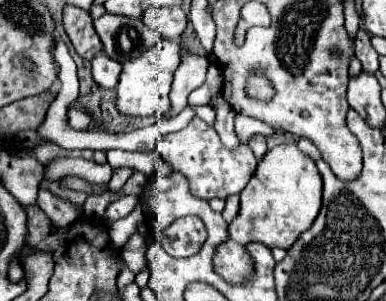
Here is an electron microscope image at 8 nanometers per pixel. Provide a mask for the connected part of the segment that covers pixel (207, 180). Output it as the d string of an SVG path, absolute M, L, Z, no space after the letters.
M193 117L185 129L161 137L157 143L157 153L171 165L173 171L185 175L191 193L205 201L213 197L225 199L233 193L241 193L257 167L257 159L249 145L227 149L221 143L217 131L199 117Z

